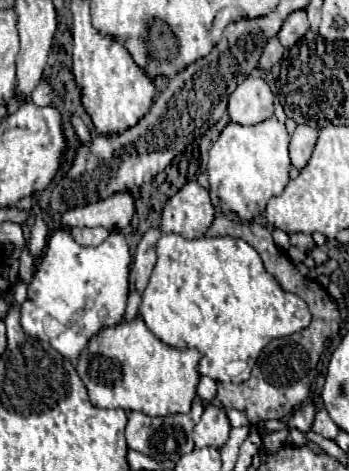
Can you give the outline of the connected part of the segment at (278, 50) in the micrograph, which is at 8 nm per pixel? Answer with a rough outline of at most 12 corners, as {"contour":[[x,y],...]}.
{"contour":[[268,38],[258,68],[270,70],[280,62],[284,46],[280,40]]}

